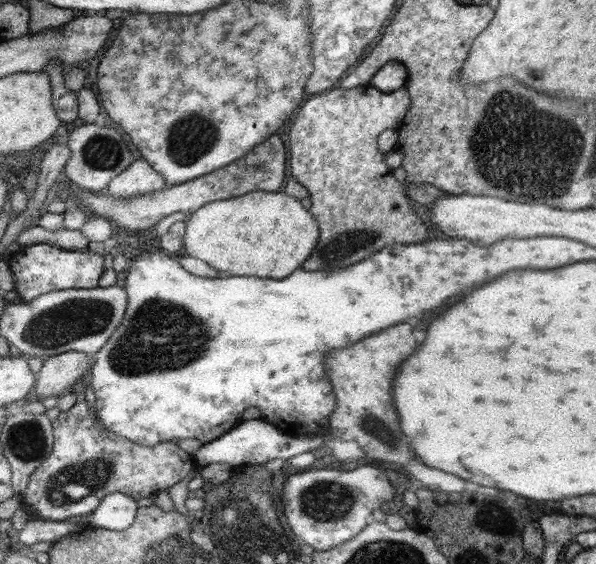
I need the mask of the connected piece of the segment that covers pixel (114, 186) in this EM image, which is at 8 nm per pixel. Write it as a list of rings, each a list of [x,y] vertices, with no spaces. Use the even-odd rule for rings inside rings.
[[[143,157],[139,158],[122,174],[112,178],[107,193],[114,198],[134,198],[163,190],[166,180]]]

